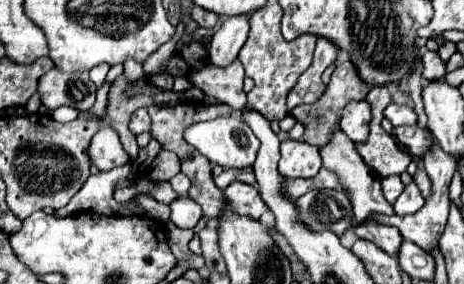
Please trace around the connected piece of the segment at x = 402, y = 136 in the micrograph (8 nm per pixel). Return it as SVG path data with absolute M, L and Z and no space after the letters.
M417 123L415 125L401 125L401 127L395 127L393 129L393 135L395 139L407 147L409 155L413 157L419 157L423 159L425 153L431 151L433 147L433 137L429 133L429 129L423 129L419 127Z

